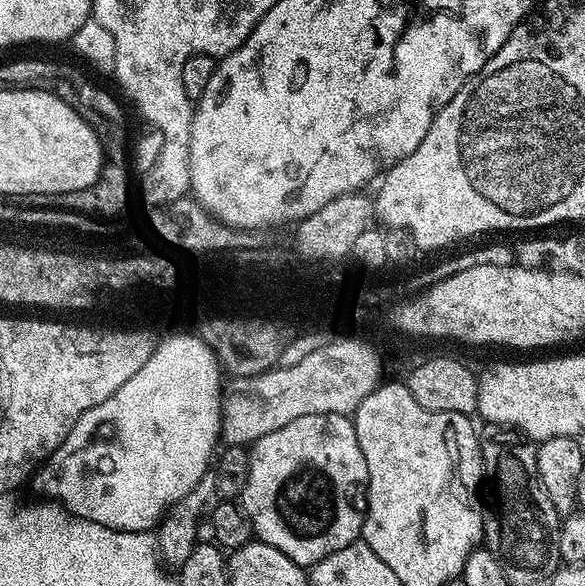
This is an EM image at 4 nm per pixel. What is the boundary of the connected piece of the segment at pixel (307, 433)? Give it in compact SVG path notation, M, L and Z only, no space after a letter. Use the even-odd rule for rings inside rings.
M315 413L302 415L270 435L253 441L248 455L250 475L246 487L239 495L238 504L252 525L252 532L270 547L278 547L282 555L294 559L294 563L311 567L317 565L326 555L342 551L351 541L361 536L364 527L364 513L361 500L361 486L367 482L366 455L358 447L356 426L343 413Z

